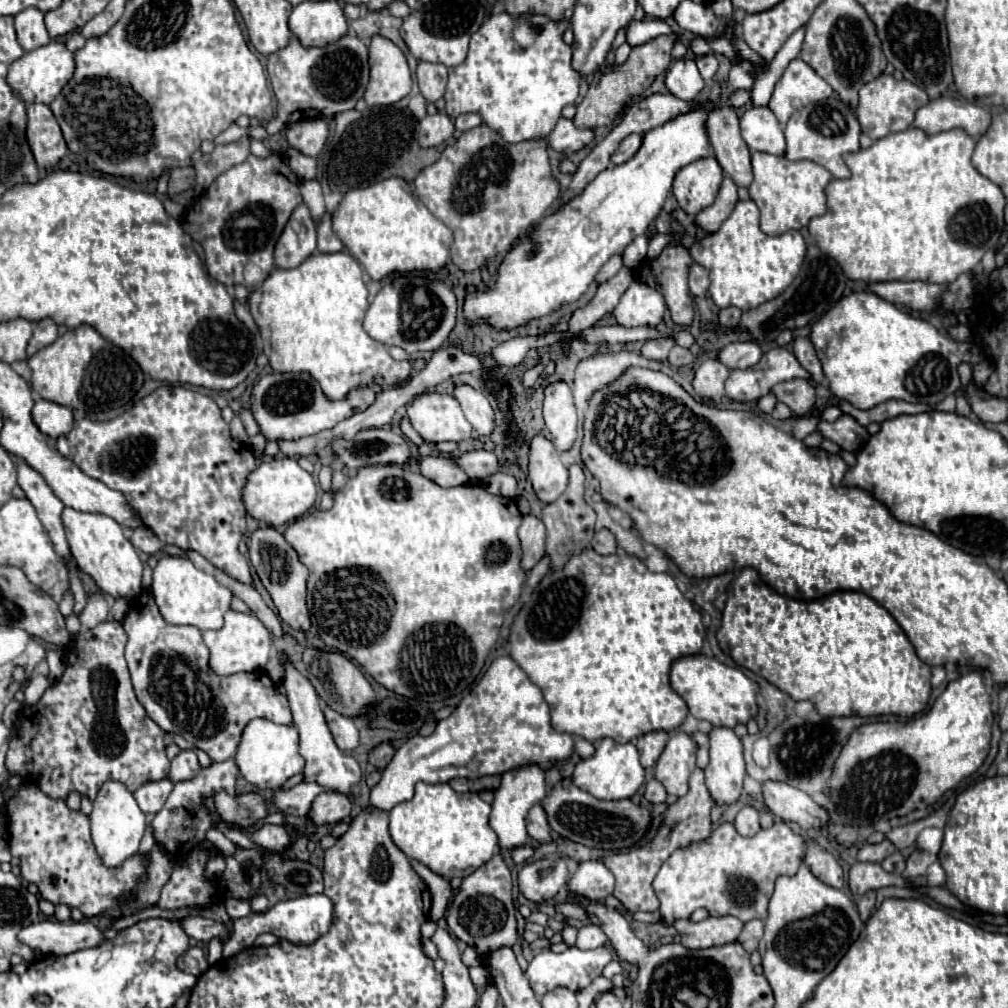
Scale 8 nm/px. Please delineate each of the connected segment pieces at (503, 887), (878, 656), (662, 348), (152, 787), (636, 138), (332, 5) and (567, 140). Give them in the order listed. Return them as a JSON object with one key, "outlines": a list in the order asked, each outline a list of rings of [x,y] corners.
{"outlines":[[[[501,851],[493,855],[493,859],[473,871],[469,877],[463,879],[461,887],[453,895],[453,901],[447,907],[447,925],[449,931],[473,947],[479,957],[487,957],[491,951],[501,947],[511,947],[517,941],[517,907],[513,901],[513,877],[511,869],[507,867]]],[[[743,569],[727,589],[717,641],[737,665],[761,675],[795,701],[811,701],[825,717],[913,717],[927,707],[931,695],[931,667],[917,657],[915,647],[891,613],[865,593],[843,591],[805,603],[779,595],[761,581],[755,569]]],[[[655,339],[655,341],[645,341],[641,347],[641,355],[651,361],[665,361],[669,349],[675,345],[673,339]]],[[[169,777],[159,779],[159,781],[149,781],[149,783],[143,783],[135,791],[135,799],[143,813],[155,815],[165,805],[165,799],[171,793],[171,789],[173,789],[173,781]]],[[[629,135],[629,137],[625,137],[625,139],[621,141],[621,145],[619,145],[619,151],[611,157],[611,161],[613,161],[615,165],[621,165],[621,163],[629,161],[629,159],[639,151],[641,141],[643,141],[643,135]]],[[[305,1],[293,7],[291,31],[305,47],[325,47],[349,31],[343,7],[337,1]]],[[[559,119],[557,127],[547,135],[547,145],[563,155],[571,155],[591,143],[593,133],[589,129],[577,129],[571,119]]]]}

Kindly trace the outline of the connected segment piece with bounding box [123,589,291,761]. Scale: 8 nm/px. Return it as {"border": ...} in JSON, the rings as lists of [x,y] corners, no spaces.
{"border":[[[141,591],[133,601],[127,611],[127,617],[123,621],[123,627],[129,635],[127,647],[125,647],[125,659],[131,671],[131,681],[135,687],[135,695],[139,703],[145,707],[147,715],[163,729],[169,733],[177,733],[185,737],[191,745],[197,749],[203,749],[213,761],[227,761],[235,755],[241,731],[243,727],[255,719],[255,717],[265,717],[275,723],[291,725],[291,711],[289,711],[289,701],[285,695],[277,693],[273,681],[269,679],[267,673],[263,677],[255,673],[237,673],[231,677],[221,677],[209,667],[209,649],[203,643],[201,631],[191,625],[171,625],[167,623],[155,601],[151,591]]]}

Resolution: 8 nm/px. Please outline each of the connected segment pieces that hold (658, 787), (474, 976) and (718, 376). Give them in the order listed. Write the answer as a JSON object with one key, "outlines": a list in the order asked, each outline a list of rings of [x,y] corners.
{"outlines":[[[[651,779],[645,785],[645,799],[649,803],[653,803],[653,805],[663,803],[663,801],[667,801],[667,791],[665,791],[665,787],[657,779]]],[[[469,967],[469,977],[477,989],[481,989],[487,981],[491,981],[491,975],[485,967]]],[[[709,357],[695,371],[691,385],[693,385],[693,389],[695,389],[695,393],[699,397],[711,399],[713,403],[719,403],[721,397],[723,397],[723,383],[729,377],[729,373],[731,371],[723,363],[719,363],[717,359]]]]}

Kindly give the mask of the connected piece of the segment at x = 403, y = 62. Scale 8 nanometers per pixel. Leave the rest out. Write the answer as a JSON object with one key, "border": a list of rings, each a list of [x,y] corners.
{"border":[[[381,35],[371,37],[369,45],[371,77],[365,89],[367,105],[391,105],[411,91],[411,71],[403,51]]]}

